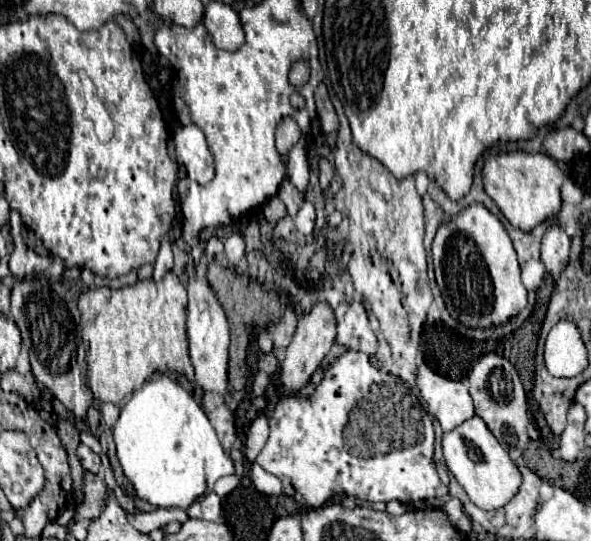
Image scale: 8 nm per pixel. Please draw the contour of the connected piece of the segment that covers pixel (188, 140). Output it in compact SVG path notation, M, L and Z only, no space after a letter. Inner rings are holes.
M185 125L175 135L175 151L177 159L187 169L187 175L197 183L205 185L215 175L215 161L213 153L209 151L205 133L197 125Z

